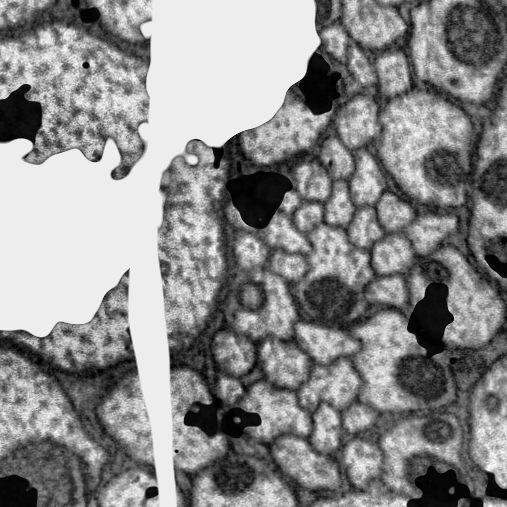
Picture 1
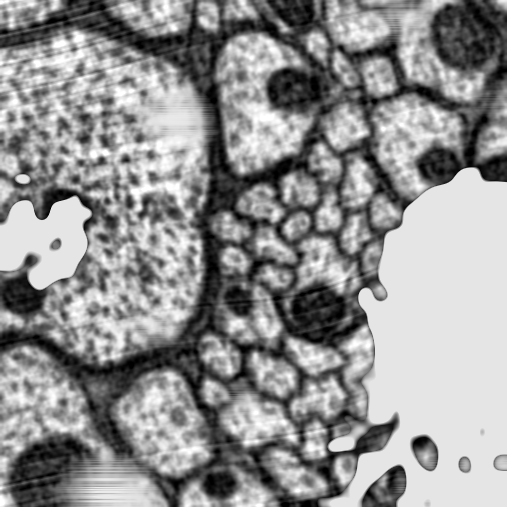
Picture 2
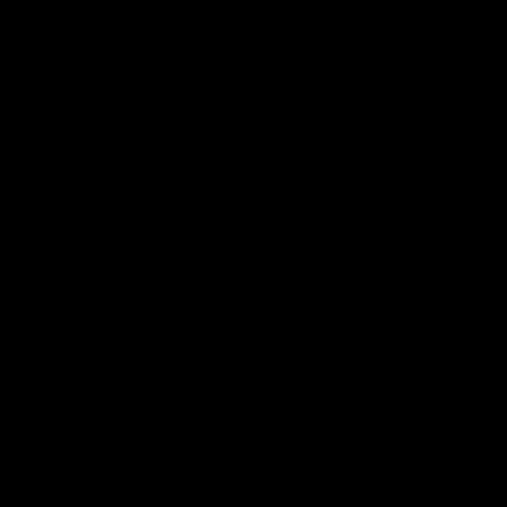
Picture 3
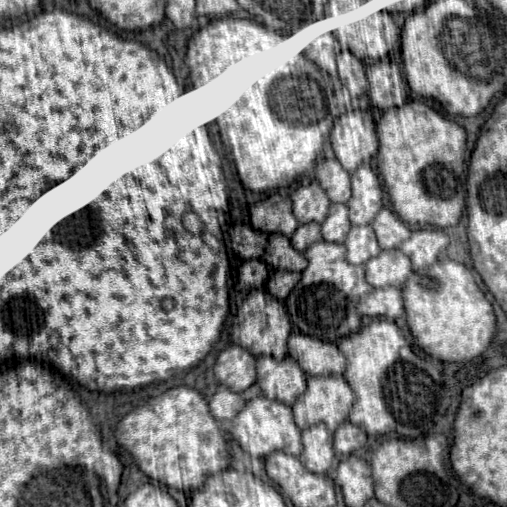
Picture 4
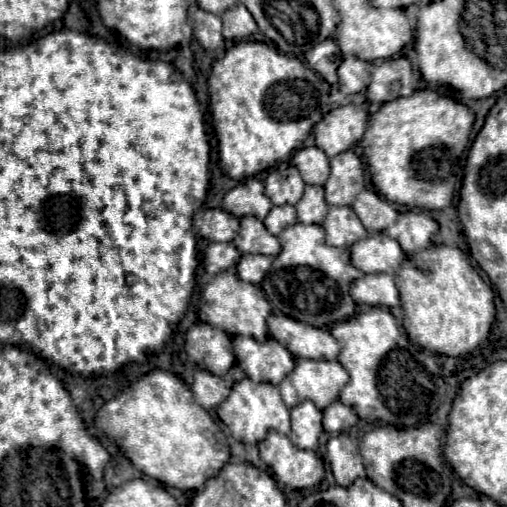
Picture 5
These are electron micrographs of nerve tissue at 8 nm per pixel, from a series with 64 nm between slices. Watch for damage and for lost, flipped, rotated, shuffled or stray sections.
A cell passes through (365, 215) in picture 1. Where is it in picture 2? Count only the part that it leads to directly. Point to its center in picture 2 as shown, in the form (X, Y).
(355, 235)

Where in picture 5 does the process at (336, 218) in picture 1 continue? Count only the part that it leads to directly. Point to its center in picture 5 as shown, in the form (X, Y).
(313, 208)

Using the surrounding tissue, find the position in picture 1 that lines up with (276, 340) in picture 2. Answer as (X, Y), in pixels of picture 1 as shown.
(285, 330)

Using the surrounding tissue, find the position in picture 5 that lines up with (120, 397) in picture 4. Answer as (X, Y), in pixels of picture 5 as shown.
(100, 380)

